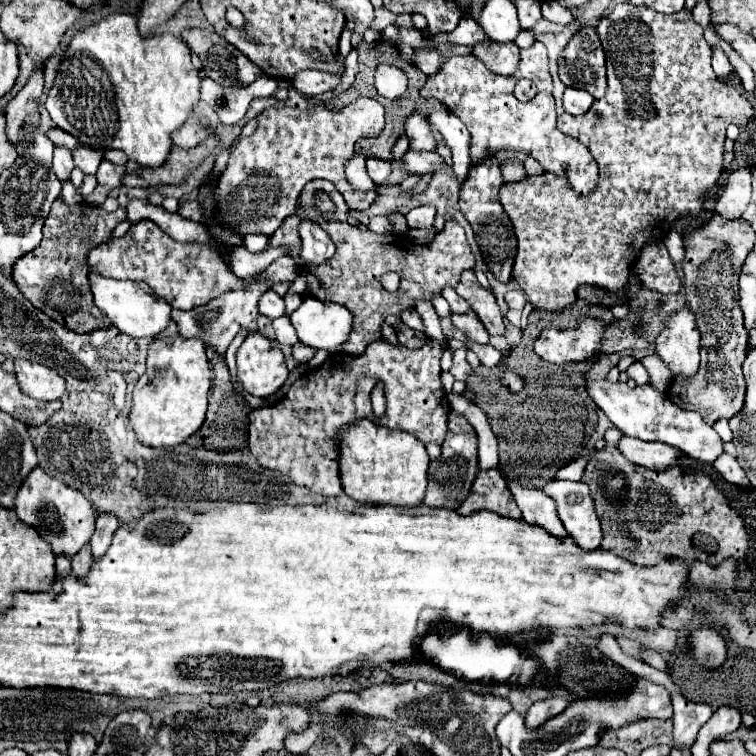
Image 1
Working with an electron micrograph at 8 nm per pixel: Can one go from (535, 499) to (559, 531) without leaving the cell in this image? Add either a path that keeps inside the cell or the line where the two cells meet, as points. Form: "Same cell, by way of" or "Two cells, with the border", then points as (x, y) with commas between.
Same cell, by way of (543, 516)

